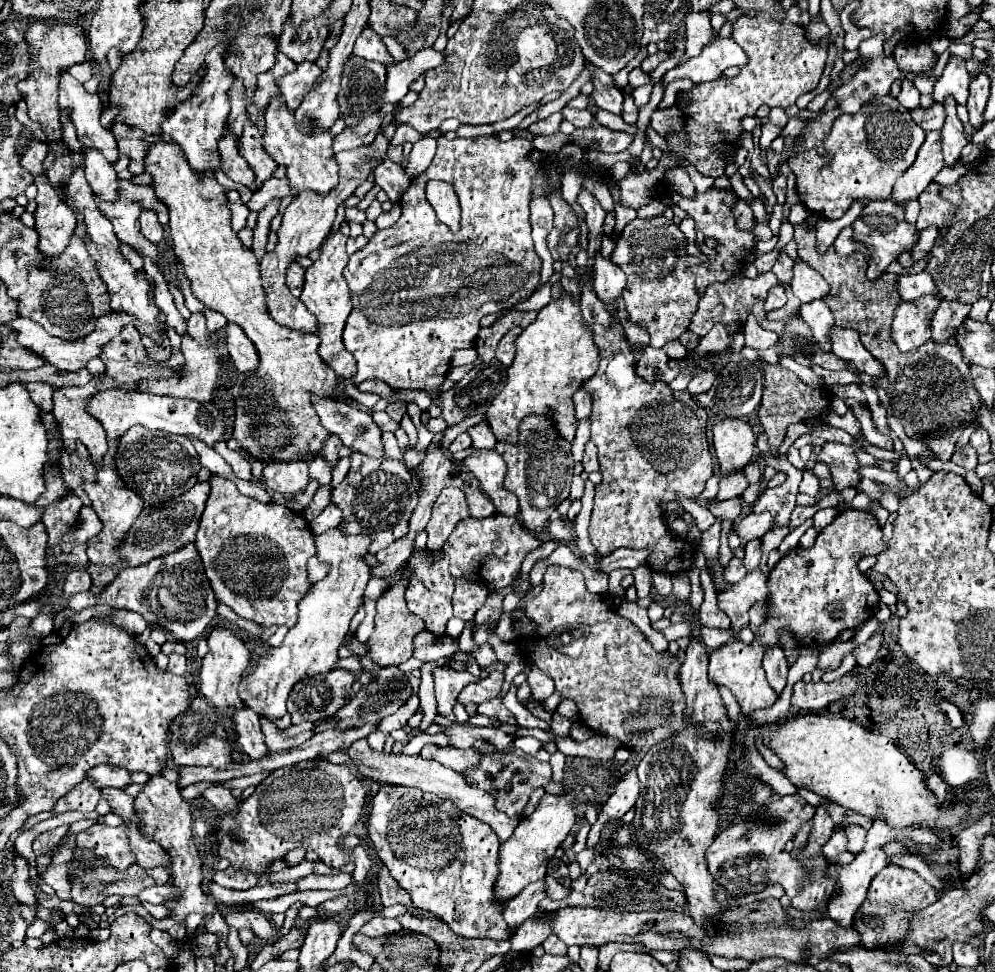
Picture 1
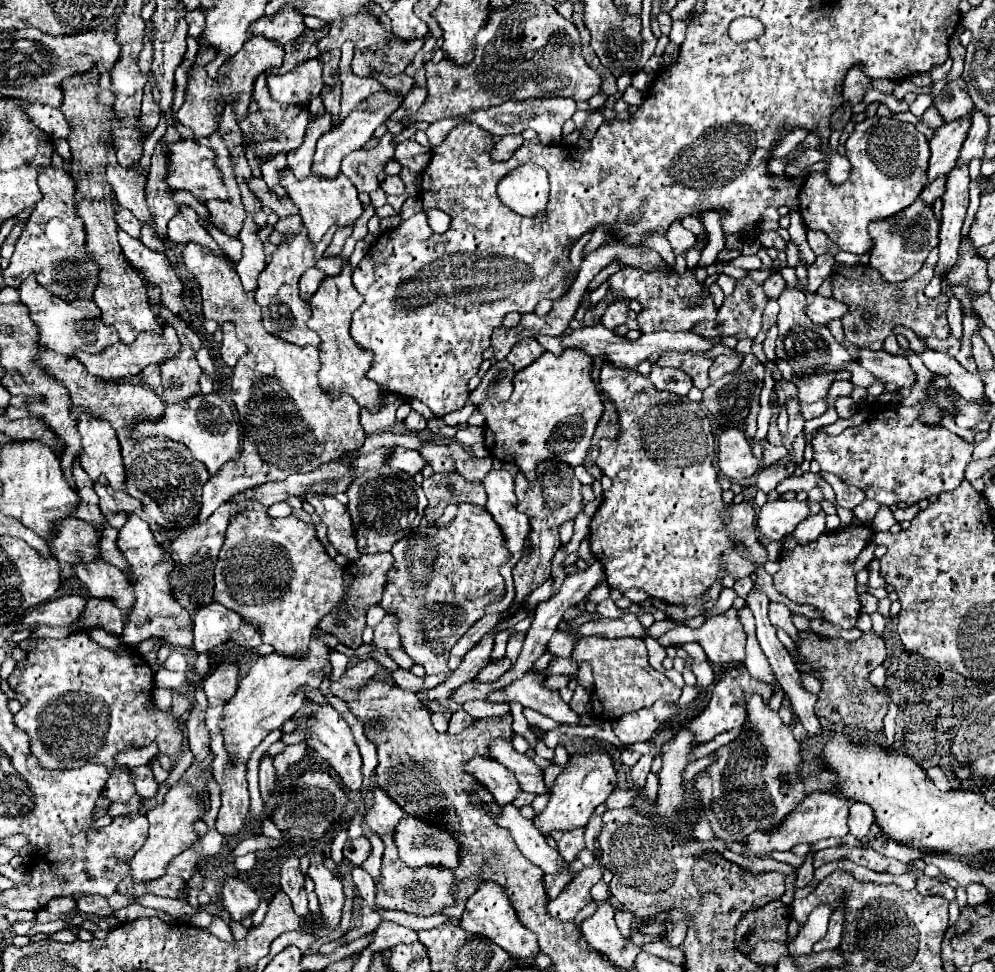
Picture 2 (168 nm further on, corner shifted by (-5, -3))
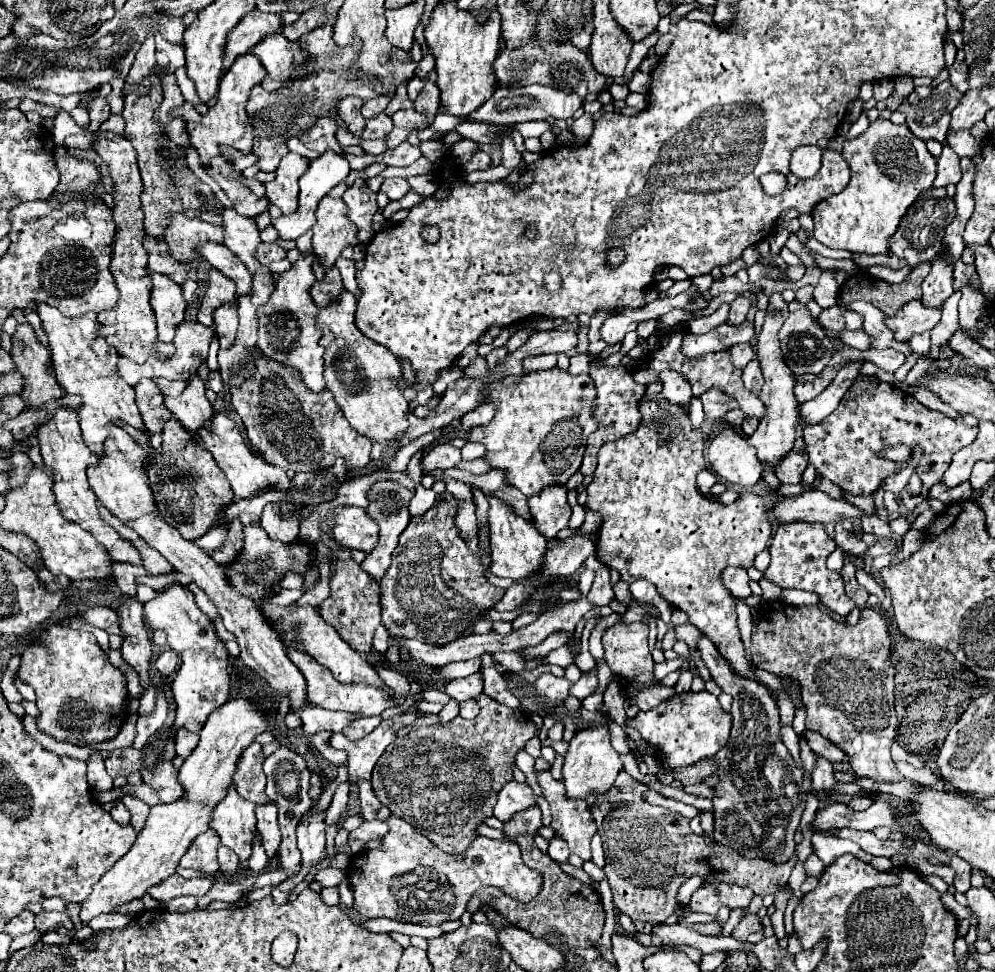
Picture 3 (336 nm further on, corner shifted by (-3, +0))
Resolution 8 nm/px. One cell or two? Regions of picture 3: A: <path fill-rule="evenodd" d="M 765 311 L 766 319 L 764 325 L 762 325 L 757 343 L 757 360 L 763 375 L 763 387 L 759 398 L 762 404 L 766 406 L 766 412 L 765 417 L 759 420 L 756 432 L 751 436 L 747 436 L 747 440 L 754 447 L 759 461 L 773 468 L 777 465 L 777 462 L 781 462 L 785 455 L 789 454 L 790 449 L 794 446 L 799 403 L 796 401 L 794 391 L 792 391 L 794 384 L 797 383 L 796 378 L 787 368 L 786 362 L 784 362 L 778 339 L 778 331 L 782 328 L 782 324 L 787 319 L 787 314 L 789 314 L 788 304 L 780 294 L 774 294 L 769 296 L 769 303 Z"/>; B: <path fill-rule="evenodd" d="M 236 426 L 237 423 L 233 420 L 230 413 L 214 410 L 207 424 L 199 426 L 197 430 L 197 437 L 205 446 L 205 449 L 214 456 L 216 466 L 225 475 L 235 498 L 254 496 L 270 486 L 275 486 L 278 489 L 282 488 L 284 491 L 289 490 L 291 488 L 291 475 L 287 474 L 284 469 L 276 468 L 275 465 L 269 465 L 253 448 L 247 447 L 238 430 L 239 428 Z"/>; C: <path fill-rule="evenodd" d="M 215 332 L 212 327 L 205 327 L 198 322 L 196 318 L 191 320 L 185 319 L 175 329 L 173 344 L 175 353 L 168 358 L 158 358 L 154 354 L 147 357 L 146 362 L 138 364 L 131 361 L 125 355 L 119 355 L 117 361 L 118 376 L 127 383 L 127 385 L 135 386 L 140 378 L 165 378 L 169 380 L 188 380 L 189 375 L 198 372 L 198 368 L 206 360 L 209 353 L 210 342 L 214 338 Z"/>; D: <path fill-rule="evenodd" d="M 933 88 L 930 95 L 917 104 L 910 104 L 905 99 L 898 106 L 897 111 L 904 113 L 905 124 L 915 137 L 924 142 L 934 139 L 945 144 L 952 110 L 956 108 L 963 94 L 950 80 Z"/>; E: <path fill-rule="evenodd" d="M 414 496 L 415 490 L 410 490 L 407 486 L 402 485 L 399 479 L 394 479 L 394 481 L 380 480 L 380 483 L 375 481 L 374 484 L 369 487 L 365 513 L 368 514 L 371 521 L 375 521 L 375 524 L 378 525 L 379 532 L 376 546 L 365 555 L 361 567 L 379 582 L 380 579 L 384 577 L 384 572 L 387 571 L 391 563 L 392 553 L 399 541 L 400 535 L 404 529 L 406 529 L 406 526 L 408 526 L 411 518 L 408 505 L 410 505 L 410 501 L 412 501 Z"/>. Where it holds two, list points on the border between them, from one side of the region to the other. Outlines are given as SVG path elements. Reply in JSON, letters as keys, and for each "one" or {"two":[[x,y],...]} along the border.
{"A":"one","B":"one","C":"one","D":"one","E":"one"}

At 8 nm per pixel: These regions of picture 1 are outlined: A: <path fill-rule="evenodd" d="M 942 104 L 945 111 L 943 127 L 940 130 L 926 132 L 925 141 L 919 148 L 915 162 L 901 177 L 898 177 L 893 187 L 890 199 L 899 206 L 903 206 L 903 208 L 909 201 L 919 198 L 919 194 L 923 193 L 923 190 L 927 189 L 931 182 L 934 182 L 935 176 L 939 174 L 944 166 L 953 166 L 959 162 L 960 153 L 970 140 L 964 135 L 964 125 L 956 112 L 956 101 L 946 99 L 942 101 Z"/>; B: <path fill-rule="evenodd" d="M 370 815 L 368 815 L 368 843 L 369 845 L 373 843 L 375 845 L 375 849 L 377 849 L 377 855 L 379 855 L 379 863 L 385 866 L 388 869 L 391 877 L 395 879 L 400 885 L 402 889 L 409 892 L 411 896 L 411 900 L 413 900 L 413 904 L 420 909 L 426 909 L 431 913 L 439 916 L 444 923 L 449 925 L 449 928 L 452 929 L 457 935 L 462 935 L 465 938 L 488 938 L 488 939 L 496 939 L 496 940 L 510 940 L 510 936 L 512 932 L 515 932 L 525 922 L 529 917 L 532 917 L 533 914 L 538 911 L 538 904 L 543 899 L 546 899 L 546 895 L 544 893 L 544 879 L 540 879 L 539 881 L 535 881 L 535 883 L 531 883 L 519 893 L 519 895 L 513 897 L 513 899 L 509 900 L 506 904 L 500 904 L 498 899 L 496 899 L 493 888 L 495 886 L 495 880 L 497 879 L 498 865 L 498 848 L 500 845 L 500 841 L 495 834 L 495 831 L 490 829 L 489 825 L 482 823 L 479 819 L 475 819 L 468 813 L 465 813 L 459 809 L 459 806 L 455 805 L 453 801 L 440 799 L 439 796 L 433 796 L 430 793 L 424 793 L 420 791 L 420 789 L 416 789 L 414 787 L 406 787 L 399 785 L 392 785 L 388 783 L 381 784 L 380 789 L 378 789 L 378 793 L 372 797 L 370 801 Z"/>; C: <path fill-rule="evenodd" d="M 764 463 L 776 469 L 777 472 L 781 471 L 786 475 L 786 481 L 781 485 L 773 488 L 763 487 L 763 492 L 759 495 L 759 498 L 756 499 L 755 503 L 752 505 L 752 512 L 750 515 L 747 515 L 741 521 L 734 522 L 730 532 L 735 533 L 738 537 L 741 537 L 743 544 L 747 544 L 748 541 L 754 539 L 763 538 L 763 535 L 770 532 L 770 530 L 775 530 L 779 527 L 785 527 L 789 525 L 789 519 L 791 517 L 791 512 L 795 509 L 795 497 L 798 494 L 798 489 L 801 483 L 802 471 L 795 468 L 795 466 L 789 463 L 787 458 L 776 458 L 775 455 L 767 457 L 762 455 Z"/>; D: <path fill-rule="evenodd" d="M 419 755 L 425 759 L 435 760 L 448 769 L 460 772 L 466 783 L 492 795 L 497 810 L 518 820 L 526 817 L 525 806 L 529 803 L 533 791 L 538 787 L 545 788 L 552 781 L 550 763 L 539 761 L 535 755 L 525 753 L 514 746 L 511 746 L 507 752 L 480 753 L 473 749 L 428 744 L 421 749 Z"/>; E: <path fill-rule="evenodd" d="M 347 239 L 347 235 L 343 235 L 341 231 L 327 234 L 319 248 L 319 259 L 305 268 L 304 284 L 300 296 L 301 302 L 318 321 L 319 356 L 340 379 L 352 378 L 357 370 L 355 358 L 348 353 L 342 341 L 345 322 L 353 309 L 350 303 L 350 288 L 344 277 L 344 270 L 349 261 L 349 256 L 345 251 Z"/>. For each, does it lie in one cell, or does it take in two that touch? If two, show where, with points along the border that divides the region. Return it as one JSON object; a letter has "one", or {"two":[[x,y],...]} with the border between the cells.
{"A":{"two":[[940,130],[940,146],[945,165]]},"B":{"two":[[504,904],[502,918],[511,932]]},"C":{"two":[[752,512],[760,513],[766,511],[773,518],[772,529]]},"D":{"two":[[480,753],[478,763],[474,767],[465,768],[460,772]]},"E":"one"}

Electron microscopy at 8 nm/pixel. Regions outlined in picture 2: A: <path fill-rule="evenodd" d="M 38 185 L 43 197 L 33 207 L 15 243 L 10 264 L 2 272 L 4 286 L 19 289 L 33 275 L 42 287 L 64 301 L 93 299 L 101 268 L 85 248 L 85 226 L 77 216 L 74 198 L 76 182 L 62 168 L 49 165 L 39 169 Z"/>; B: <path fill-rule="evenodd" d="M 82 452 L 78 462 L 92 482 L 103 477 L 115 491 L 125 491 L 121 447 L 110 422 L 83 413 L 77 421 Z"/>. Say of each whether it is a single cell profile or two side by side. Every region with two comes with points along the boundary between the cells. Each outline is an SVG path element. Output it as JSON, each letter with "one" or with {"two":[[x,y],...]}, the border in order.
{"A":"one","B":"one"}

